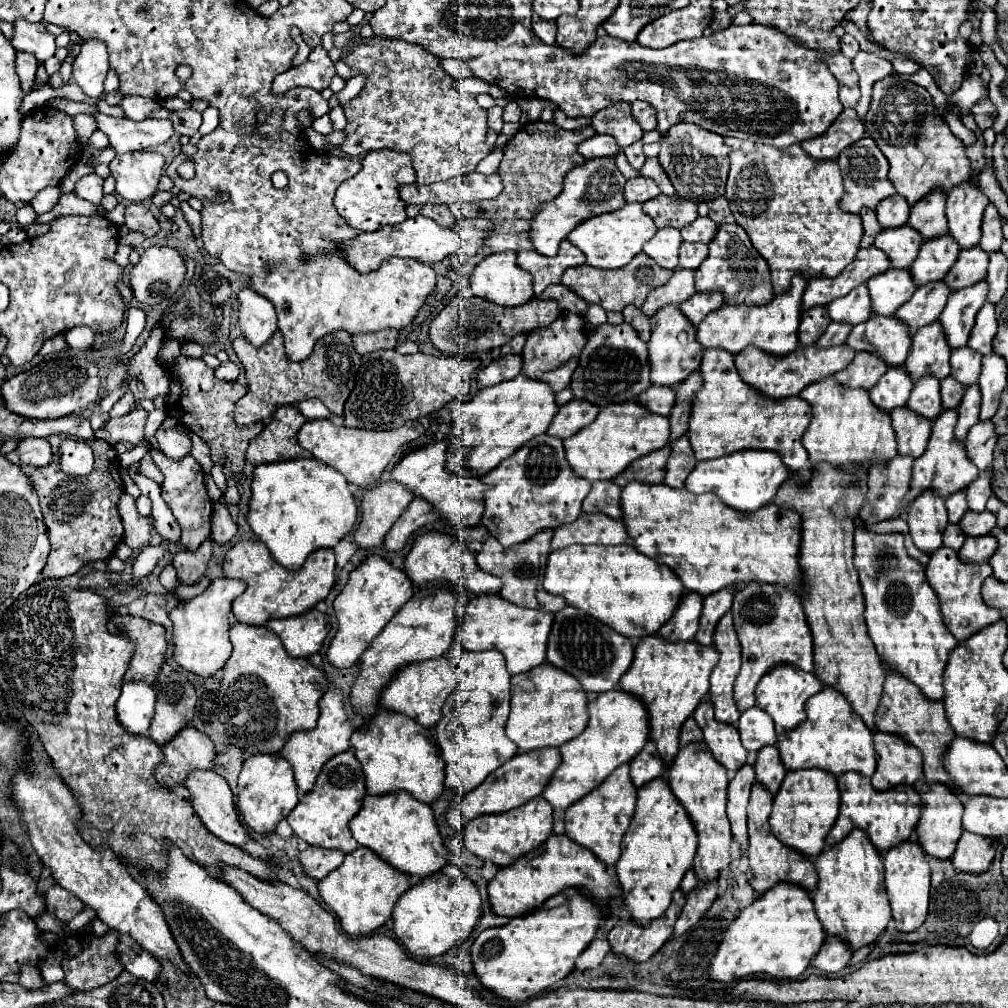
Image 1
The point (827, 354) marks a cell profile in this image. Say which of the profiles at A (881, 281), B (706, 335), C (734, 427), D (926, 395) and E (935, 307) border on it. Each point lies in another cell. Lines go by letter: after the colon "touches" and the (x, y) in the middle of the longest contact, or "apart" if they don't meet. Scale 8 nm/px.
A: apart
B: touches (767, 352)
C: touches (754, 388)
D: apart
E: apart

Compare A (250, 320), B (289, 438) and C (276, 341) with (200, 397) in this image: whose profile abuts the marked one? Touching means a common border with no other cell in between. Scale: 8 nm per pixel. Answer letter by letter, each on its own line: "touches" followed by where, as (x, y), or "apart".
A: apart
B: touches (252, 439)
C: touches (233, 413)

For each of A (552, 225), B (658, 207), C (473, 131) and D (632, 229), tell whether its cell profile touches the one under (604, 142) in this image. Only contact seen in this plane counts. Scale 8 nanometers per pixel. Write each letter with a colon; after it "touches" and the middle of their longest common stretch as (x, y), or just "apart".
A: touches (601, 157)
B: apart
C: apart
D: apart

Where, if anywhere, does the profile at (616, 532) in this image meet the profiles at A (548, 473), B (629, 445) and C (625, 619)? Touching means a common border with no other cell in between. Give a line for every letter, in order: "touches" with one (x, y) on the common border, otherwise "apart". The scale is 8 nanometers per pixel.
A: touches (567, 522)
B: apart
C: touches (590, 544)

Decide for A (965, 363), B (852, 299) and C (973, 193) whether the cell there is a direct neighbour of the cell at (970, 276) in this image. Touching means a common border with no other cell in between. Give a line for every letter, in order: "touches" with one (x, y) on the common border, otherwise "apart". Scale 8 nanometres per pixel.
A: apart
B: apart
C: touches (969, 248)

